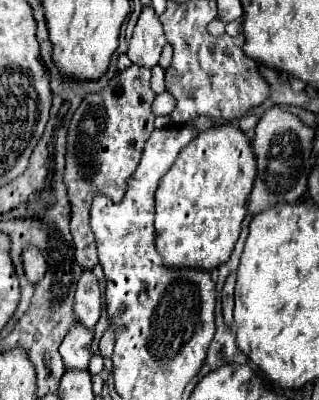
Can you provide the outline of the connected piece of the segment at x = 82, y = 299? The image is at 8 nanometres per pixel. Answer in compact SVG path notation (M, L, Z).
M84 271L74 297L74 317L88 331L94 329L100 317L100 287L92 271Z

